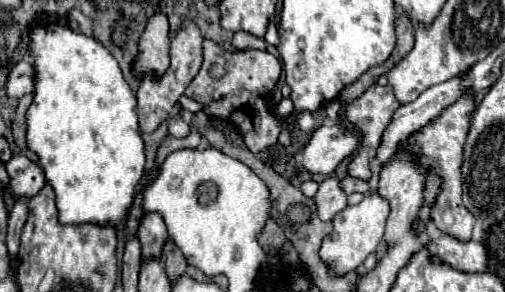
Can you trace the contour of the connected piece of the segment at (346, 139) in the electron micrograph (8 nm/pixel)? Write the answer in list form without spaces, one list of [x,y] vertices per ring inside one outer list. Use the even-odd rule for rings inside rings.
[[[322,125],[304,147],[304,167],[316,175],[332,175],[338,163],[358,147],[358,133],[344,125]]]

